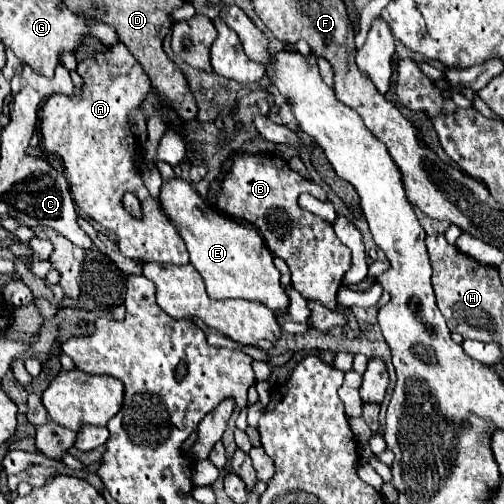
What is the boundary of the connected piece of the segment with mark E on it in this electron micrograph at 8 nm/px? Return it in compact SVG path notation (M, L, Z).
M177 177L161 187L161 203L169 221L183 237L191 265L201 273L211 299L259 301L275 315L287 311L287 293L279 283L279 271L273 265L273 255L255 229L221 217L187 181Z

